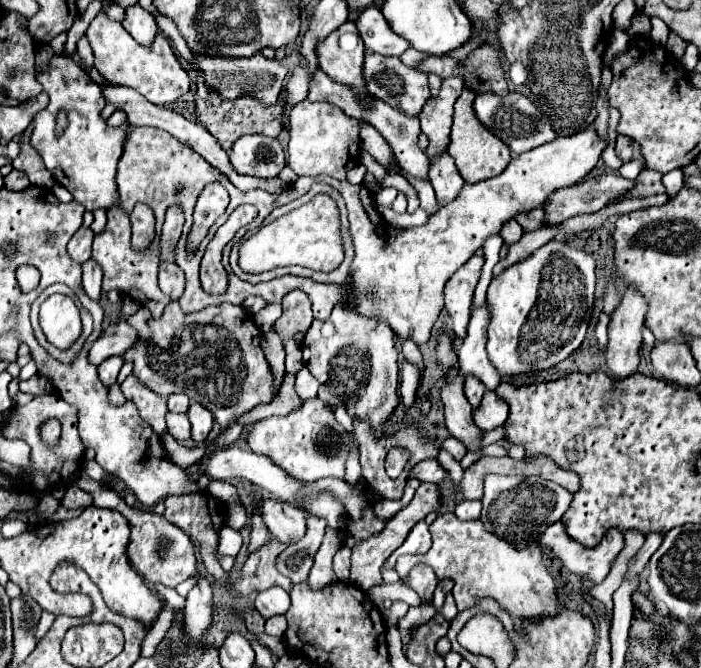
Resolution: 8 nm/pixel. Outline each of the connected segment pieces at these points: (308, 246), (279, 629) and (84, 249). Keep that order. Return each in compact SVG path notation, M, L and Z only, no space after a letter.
M323 194L315 196L305 206L277 218L275 222L259 228L259 232L247 238L239 248L239 266L251 274L259 274L289 264L331 272L339 266L341 260L343 260L343 246L339 236L337 206L329 196Z
M273 616L265 624L265 634L269 634L269 636L279 636L281 638L285 634L285 630L287 630L285 616Z
M81 226L73 238L69 240L67 244L67 250L69 250L69 256L75 260L75 262L85 262L91 258L91 242L93 242L93 230L91 228L85 228Z

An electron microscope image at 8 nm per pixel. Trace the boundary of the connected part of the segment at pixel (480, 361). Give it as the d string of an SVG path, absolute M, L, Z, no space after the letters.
M479 308L471 314L465 342L459 350L459 362L461 362L461 376L475 376L485 384L487 390L495 390L501 382L501 376L497 374L497 368L491 364L487 350L485 350L485 338L487 338L487 322L489 312L487 308Z

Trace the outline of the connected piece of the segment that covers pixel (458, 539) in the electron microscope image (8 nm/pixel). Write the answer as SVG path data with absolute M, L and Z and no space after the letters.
M439 514L429 526L433 544L429 552L415 556L399 556L397 574L405 578L417 564L427 564L435 570L439 580L455 582L455 602L457 610L471 608L475 598L491 596L495 598L515 620L517 630L521 630L523 620L533 620L539 616L551 616L557 612L557 596L551 574L547 572L541 548L529 546L525 550L515 550L505 540L487 532L481 520L459 520L455 514Z

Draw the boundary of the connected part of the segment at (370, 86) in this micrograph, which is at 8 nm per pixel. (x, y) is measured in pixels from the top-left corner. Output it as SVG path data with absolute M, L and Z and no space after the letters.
M365 52L365 86L369 94L379 96L381 100L389 102L391 106L397 106L409 116L419 114L425 100L431 98L429 86L427 86L427 74L405 66L397 56L381 56L373 52Z

